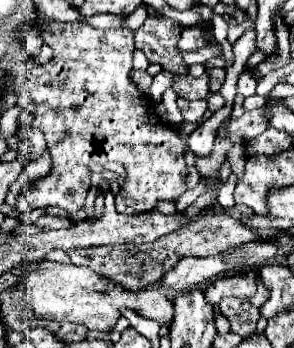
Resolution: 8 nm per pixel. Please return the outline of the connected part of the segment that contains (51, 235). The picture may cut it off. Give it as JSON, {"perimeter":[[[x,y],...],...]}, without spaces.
{"perimeter":[[[108,192],[106,200],[104,200],[104,212],[94,220],[84,220],[84,222],[76,222],[72,228],[68,230],[52,230],[52,232],[30,235],[27,242],[30,244],[25,254],[27,261],[43,258],[53,249],[70,250],[70,248],[90,248],[90,246],[102,246],[102,244],[144,244],[144,242],[152,242],[184,224],[188,224],[190,220],[180,218],[180,214],[174,216],[162,216],[158,210],[154,212],[146,212],[146,214],[138,214],[138,216],[122,216],[116,212],[114,208],[114,196]]]}

